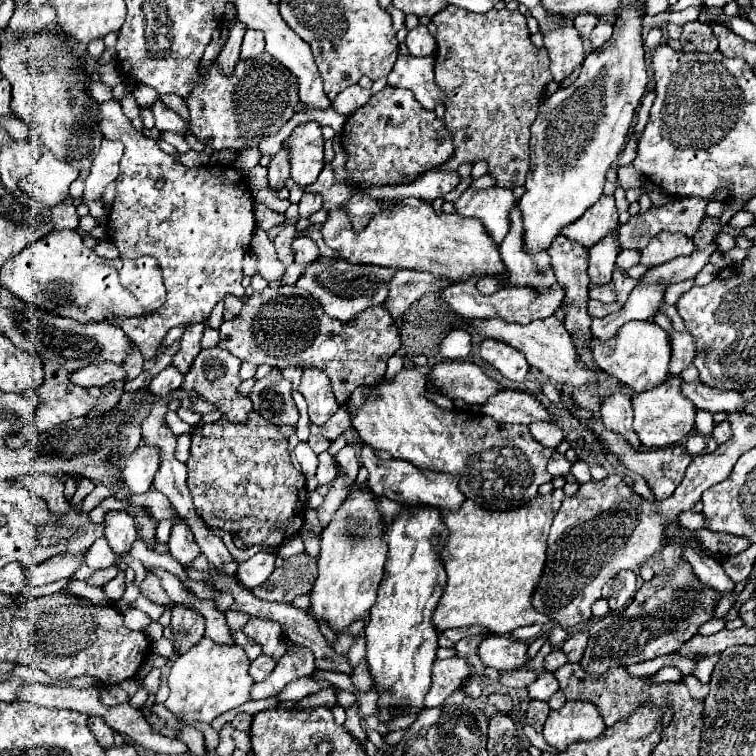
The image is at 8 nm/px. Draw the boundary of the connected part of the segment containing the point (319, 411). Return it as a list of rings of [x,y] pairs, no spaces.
[[[304,368],[298,392],[302,392],[302,396],[306,398],[310,422],[316,426],[324,426],[328,418],[338,410],[338,402],[332,394],[330,380],[318,368]]]

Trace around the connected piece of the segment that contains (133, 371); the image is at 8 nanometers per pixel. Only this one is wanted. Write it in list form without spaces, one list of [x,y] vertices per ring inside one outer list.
[[[132,344],[130,354],[128,354],[126,362],[124,362],[124,368],[126,368],[126,374],[128,374],[128,378],[126,378],[126,380],[132,380],[132,378],[136,378],[136,376],[142,372],[142,362],[144,362],[142,352],[138,350],[138,346],[136,346],[136,344]]]

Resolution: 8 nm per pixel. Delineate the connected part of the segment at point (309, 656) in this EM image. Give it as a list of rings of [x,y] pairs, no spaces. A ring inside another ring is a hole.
[[[294,648],[292,652],[286,652],[278,666],[274,668],[272,676],[262,682],[262,684],[254,684],[252,686],[252,698],[260,700],[260,698],[268,698],[274,696],[276,692],[280,692],[290,680],[302,678],[302,676],[310,676],[314,672],[314,654],[308,648]]]

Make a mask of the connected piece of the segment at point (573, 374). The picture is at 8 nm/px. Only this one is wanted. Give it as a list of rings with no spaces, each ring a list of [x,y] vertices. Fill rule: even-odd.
[[[498,316],[494,318],[480,318],[480,320],[468,320],[468,326],[480,336],[480,338],[492,338],[492,340],[500,340],[510,344],[512,348],[516,348],[518,352],[522,352],[528,360],[528,364],[536,370],[540,370],[544,376],[548,376],[550,380],[554,380],[554,384],[564,386],[566,382],[582,386],[588,384],[592,380],[600,380],[600,392],[598,396],[606,396],[608,392],[616,390],[616,380],[612,380],[612,376],[608,376],[606,372],[594,372],[590,368],[586,368],[586,364],[578,364],[576,360],[576,352],[574,352],[574,344],[570,340],[570,334],[566,332],[562,320],[550,316],[544,320],[534,320],[530,324],[514,324],[514,322],[506,322]]]

